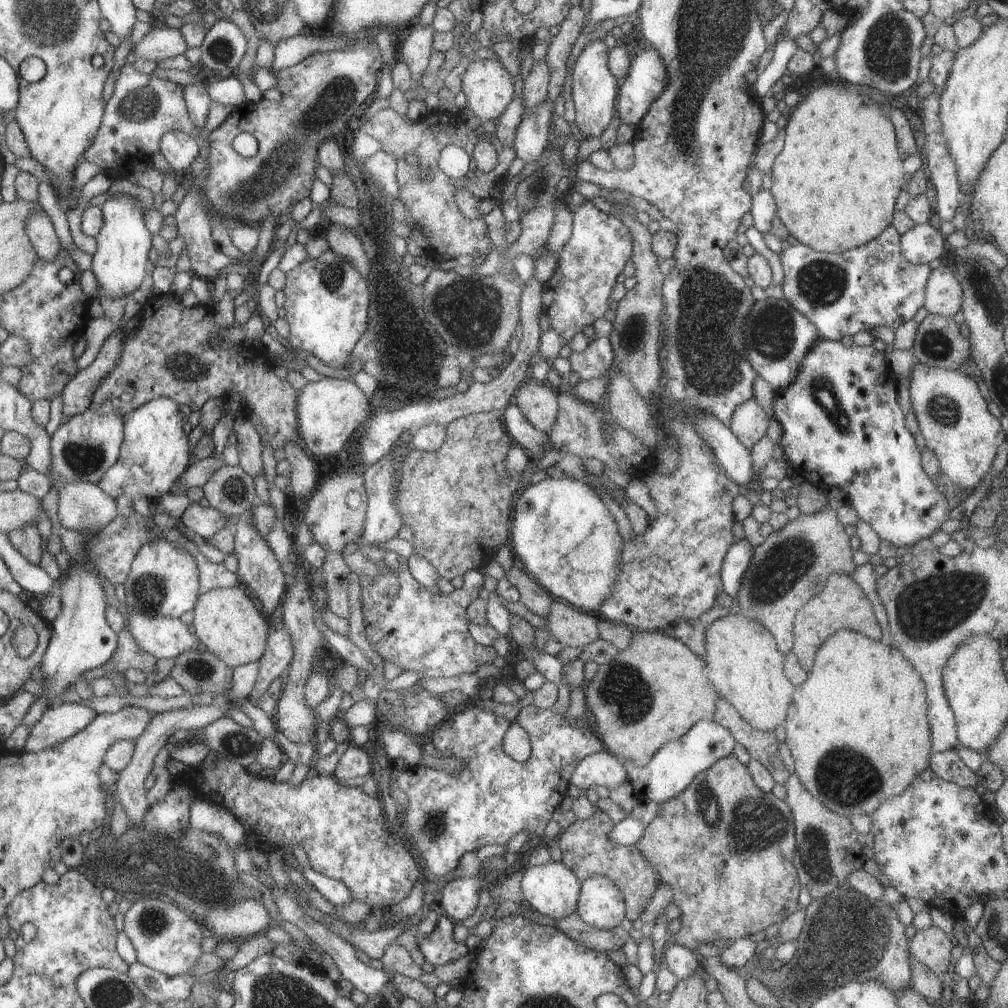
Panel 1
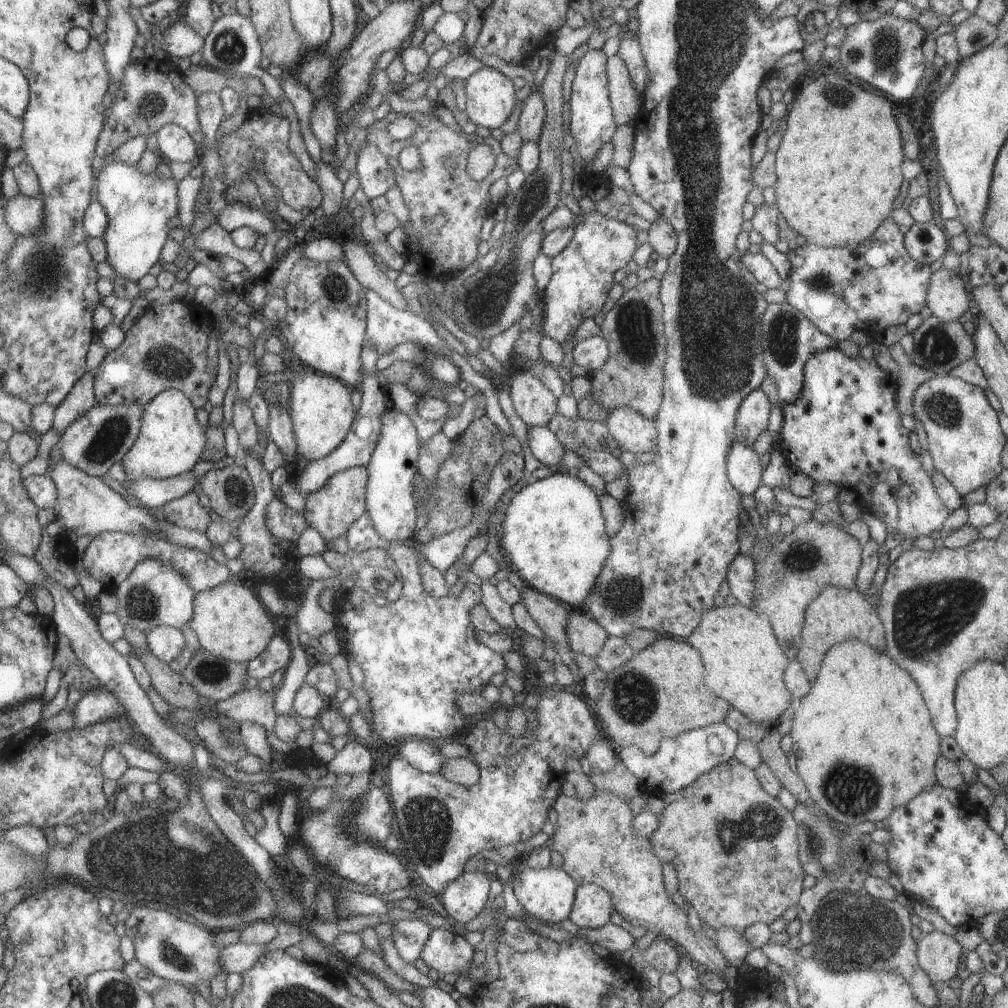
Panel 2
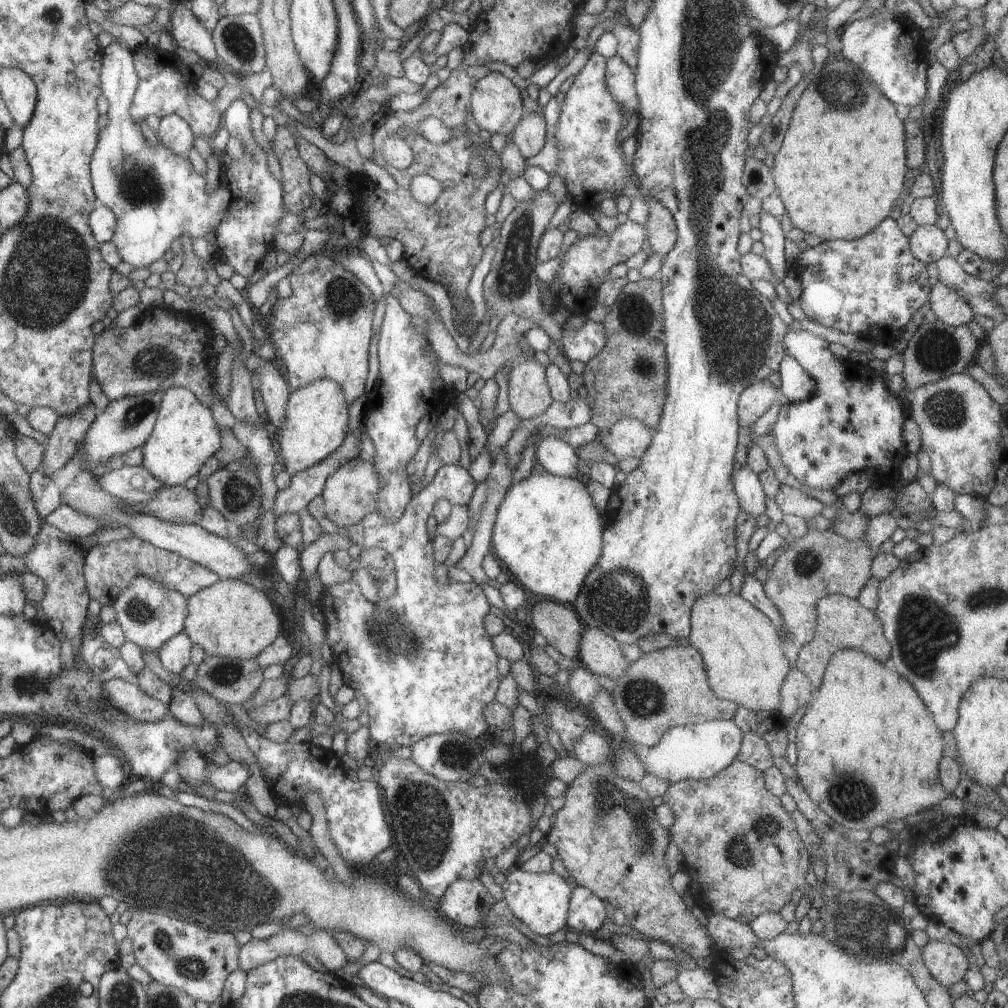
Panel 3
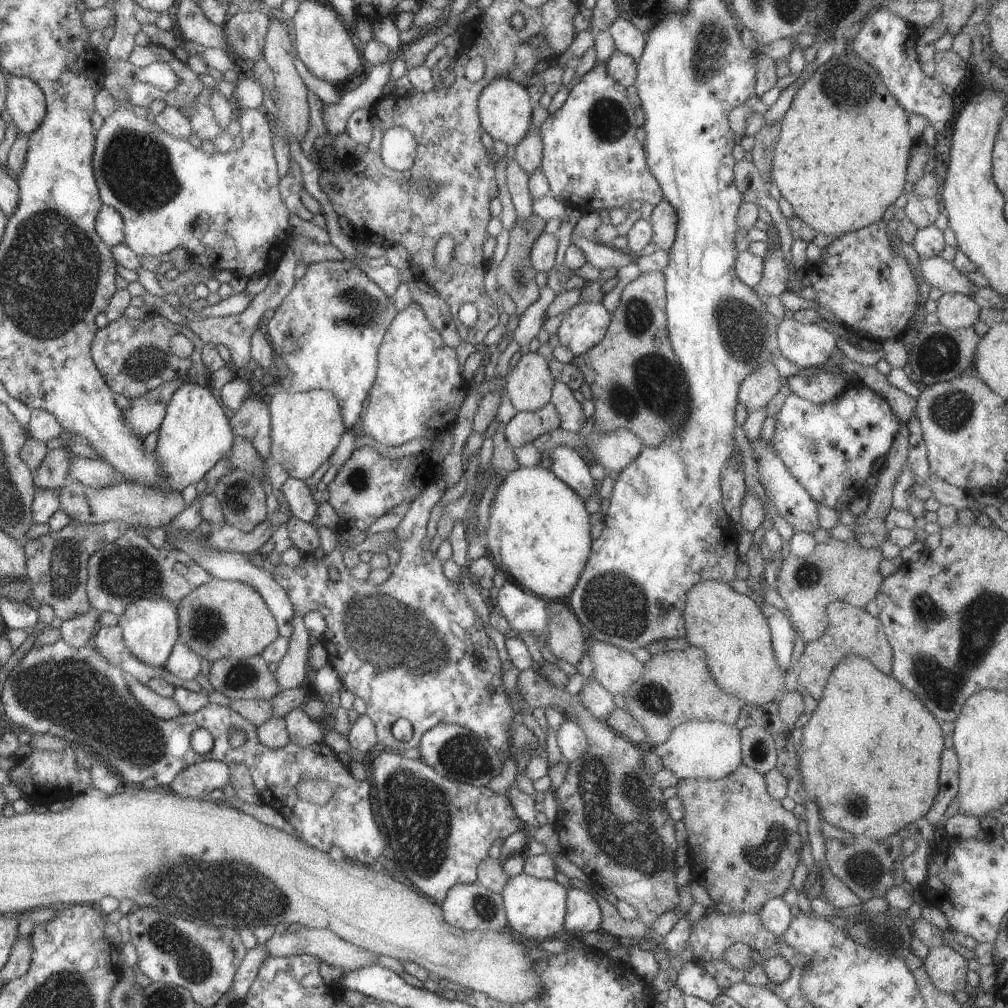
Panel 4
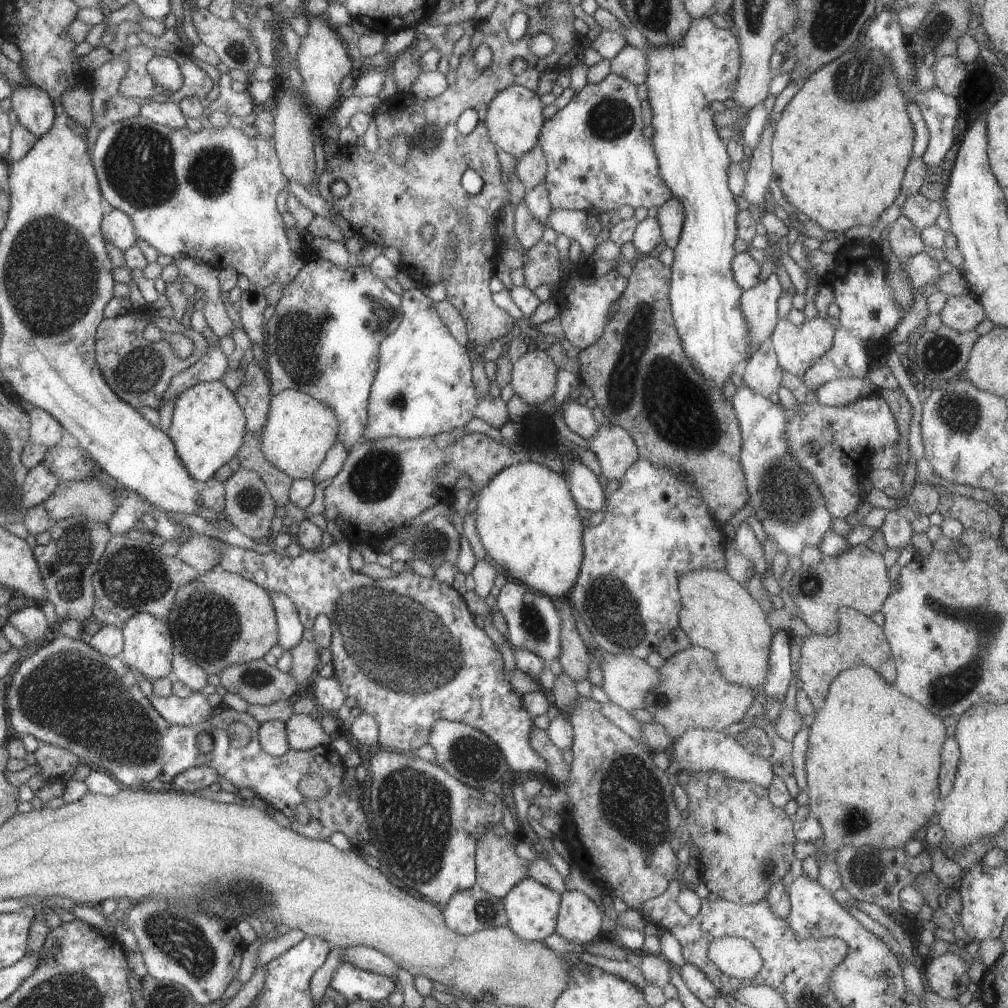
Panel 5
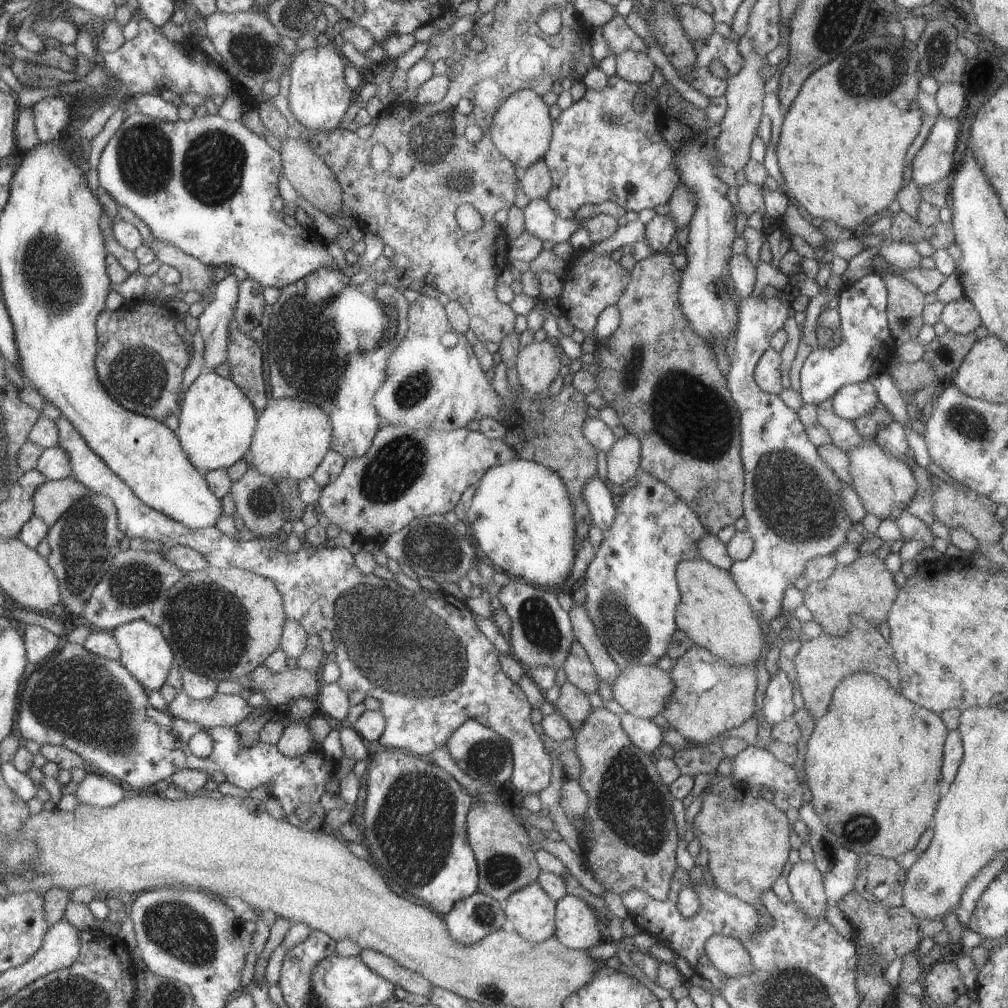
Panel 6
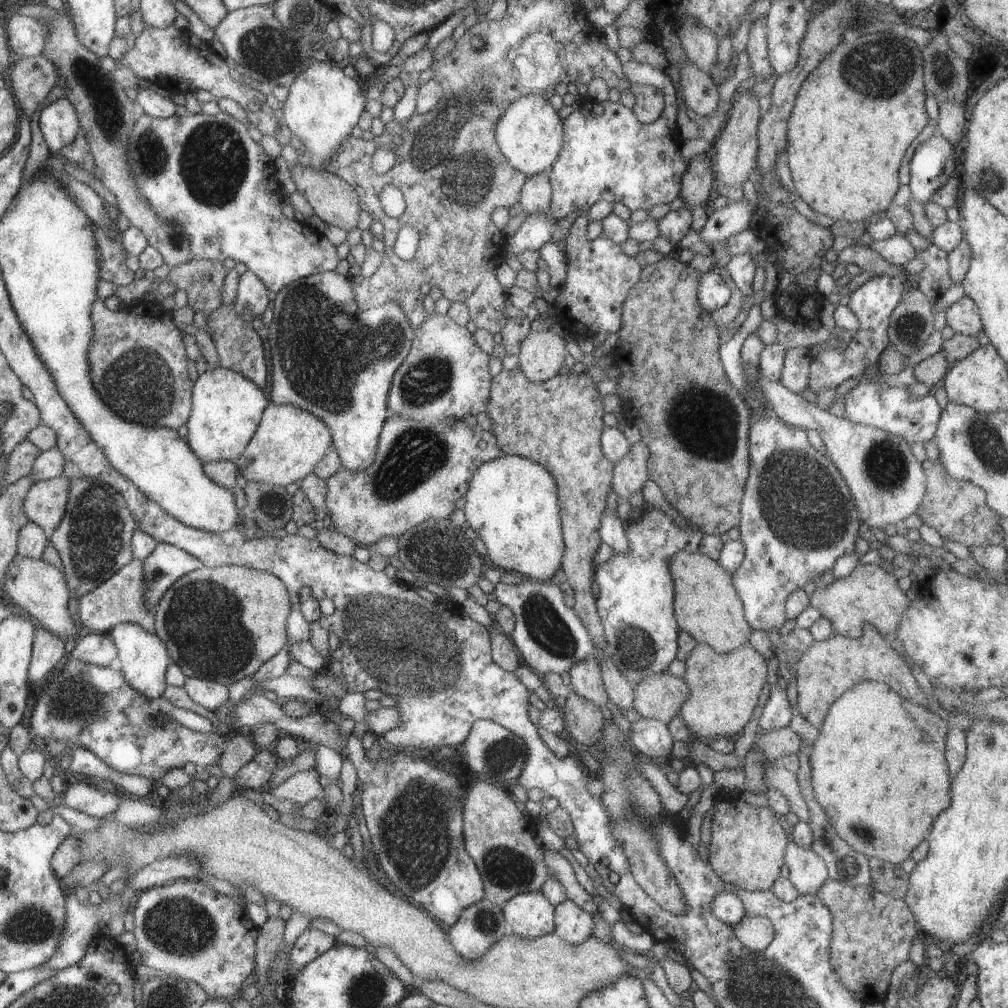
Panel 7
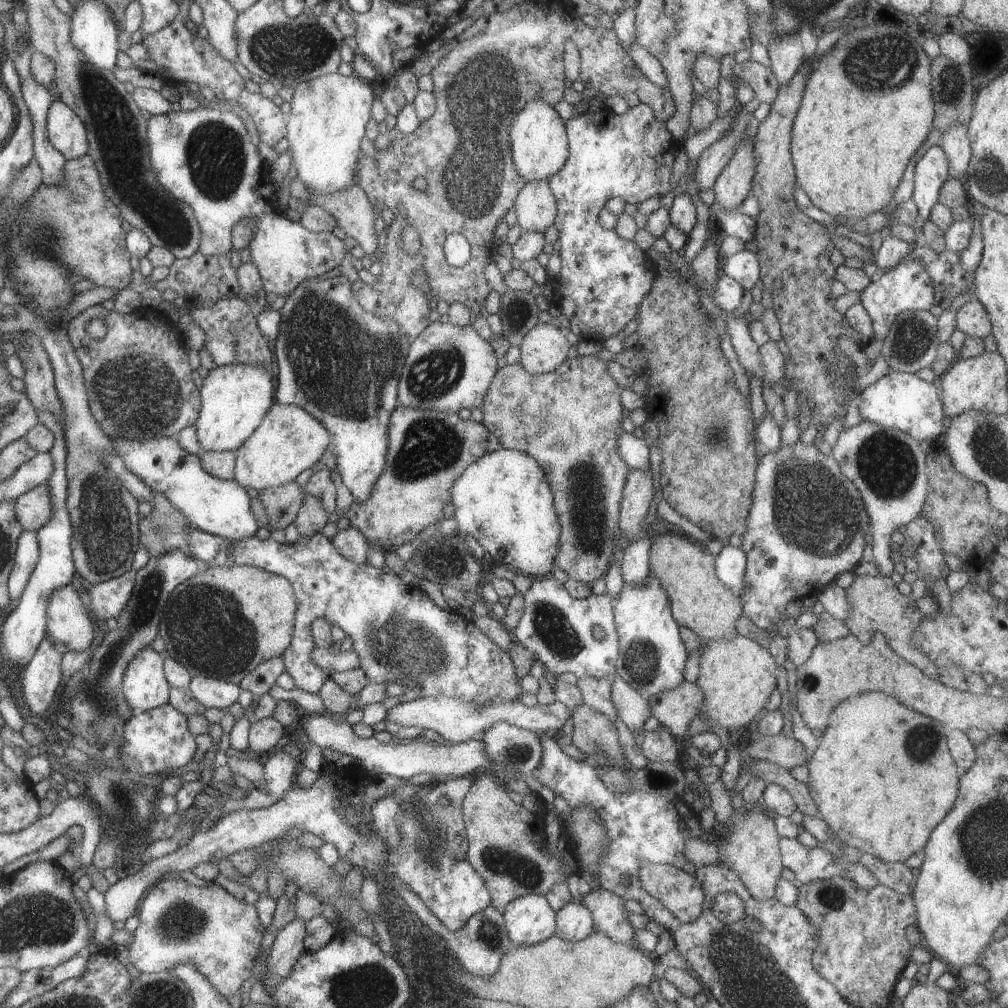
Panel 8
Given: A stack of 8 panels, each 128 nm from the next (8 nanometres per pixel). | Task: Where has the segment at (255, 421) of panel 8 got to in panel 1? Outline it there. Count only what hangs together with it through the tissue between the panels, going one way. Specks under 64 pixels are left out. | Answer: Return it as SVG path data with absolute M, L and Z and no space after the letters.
M158 397L123 416L123 443L117 461L97 482L110 498L121 494L131 500L141 496L149 501L168 493L189 466L189 440L183 432L184 415L170 397Z

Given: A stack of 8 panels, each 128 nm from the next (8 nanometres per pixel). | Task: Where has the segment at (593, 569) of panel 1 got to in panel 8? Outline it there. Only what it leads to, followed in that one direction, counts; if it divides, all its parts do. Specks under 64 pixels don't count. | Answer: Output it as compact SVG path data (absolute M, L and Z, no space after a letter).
M502 447L486 453L469 464L452 483L448 502L455 509L452 517L457 523L457 533L461 537L474 538L498 565L504 565L515 570L517 574L533 579L542 578L553 571L560 527L543 470L531 456Z

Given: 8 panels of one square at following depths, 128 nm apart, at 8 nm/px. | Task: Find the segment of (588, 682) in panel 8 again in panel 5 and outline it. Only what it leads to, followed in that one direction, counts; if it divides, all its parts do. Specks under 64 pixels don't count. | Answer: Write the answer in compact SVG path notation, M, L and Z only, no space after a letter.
M564 597L554 598L552 601L553 608L557 610L557 616L561 620L561 630L559 630L559 644L561 646L557 658L564 673L574 682L579 682L587 676L587 665L591 662L591 656L575 629L570 601Z

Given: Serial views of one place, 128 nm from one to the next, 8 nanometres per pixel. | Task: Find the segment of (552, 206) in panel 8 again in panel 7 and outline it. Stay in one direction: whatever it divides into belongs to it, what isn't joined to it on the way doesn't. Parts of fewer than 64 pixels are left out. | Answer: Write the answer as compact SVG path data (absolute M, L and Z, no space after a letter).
M547 170L527 177L518 199L527 215L536 211L546 212L550 201L551 188Z

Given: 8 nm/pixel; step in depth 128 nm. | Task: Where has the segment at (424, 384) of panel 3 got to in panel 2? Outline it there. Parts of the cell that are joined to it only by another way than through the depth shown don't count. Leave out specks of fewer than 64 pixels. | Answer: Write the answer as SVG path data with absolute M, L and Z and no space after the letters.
M389 404L383 413L379 416L379 435L375 444L375 449L371 454L369 463L366 465L368 473L368 482L364 494L364 505L366 512L372 523L372 528L387 541L392 539L399 539L401 541L413 537L415 529L417 528L416 516L414 509L414 498L412 492L412 483L416 474L418 449L416 430L411 424L411 420L396 410L392 404Z

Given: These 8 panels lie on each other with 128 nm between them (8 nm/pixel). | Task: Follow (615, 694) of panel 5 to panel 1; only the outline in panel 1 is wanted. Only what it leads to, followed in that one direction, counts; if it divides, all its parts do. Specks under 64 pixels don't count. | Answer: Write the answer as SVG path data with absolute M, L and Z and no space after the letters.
M555 599L552 600L550 614L544 620L552 638L564 647L585 647L599 637L598 618L594 614Z

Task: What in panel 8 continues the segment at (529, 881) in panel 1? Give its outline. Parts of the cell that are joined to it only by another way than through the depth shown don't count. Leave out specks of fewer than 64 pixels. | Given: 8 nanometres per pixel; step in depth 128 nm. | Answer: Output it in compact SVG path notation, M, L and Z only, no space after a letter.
M528 895L511 900L502 907L501 914L505 931L517 947L532 946L554 935L556 912L549 907L544 896Z

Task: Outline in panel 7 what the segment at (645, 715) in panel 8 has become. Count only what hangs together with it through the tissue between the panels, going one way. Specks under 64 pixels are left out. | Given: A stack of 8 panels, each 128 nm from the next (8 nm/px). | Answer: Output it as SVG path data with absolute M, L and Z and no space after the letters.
M518 367L510 371L502 369L491 379L486 412L493 422L492 433L502 454L534 460L550 472L557 486L564 542L560 567L574 592L574 604L571 607L599 650L597 664L603 688L611 700L610 708L623 713L633 709L633 687L611 662L595 598L591 594L592 571L595 566L593 555L601 542L597 528L605 510L607 494L612 490L613 463L603 456L599 444L599 434L603 430L601 395L595 392L595 382L591 378L579 374L578 367L571 371L569 376L557 373L541 384L533 384Z

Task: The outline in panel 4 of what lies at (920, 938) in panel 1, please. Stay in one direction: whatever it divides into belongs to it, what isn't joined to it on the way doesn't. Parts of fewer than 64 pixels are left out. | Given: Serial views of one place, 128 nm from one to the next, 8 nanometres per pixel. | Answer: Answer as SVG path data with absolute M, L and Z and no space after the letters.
M947 943L933 944L922 964L926 970L933 986L939 992L952 994L957 990L964 990L965 976L968 972L967 961Z

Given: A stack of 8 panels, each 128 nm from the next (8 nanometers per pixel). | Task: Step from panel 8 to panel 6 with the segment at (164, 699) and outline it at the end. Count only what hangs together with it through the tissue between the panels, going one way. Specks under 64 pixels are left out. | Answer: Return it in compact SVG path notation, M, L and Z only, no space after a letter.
M135 620L115 628L111 632L120 651L120 664L141 684L145 690L159 691L166 682L167 674L175 659L167 640L158 627L145 620Z

